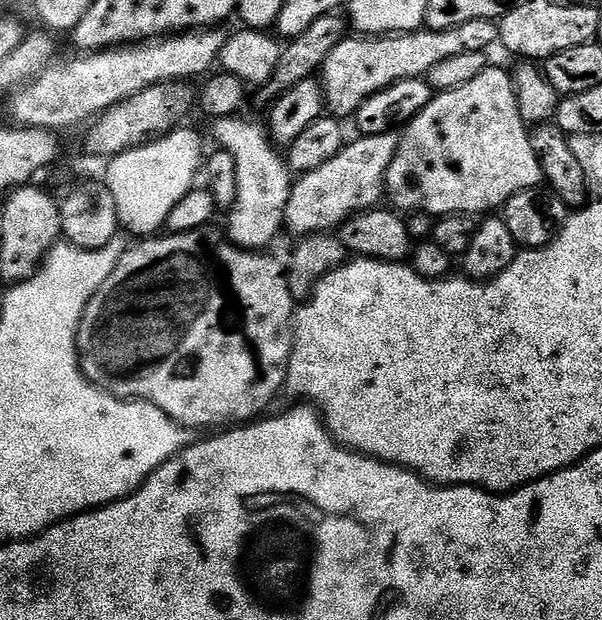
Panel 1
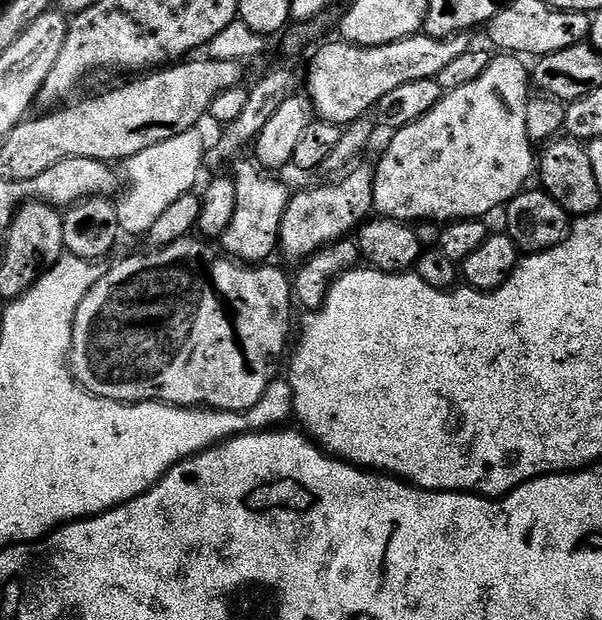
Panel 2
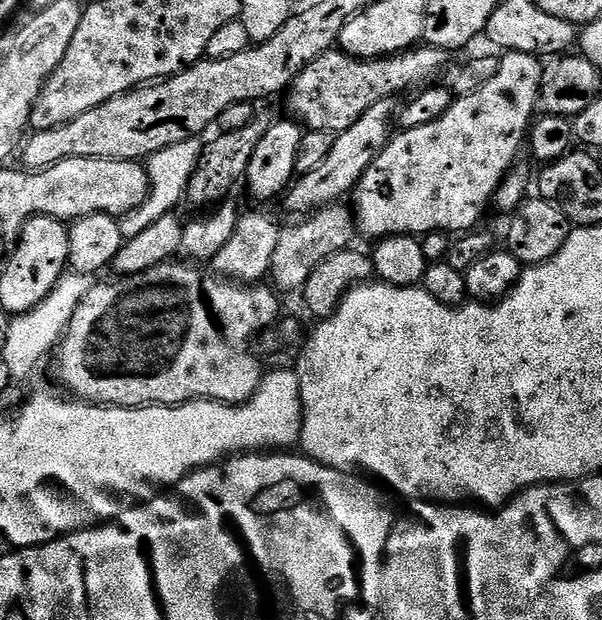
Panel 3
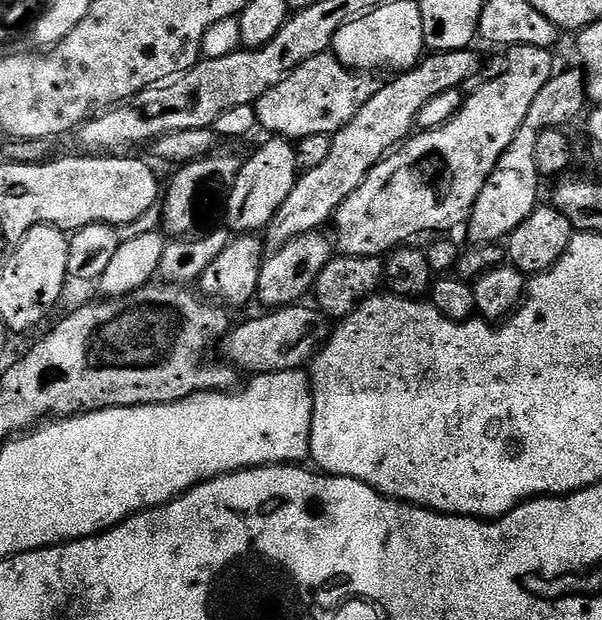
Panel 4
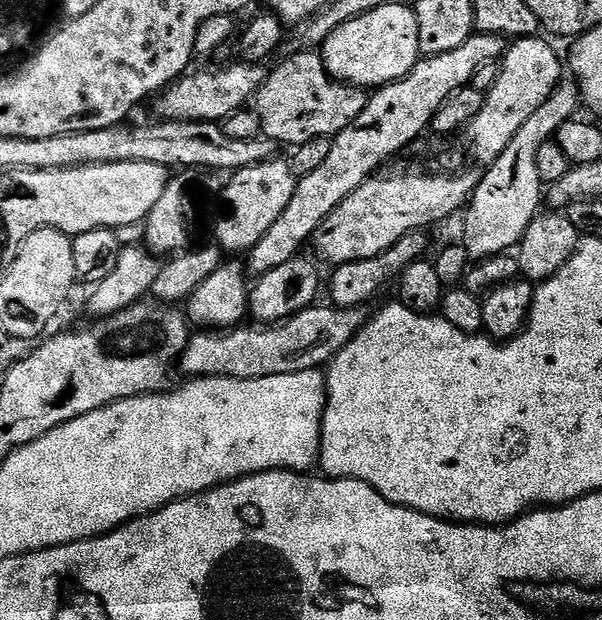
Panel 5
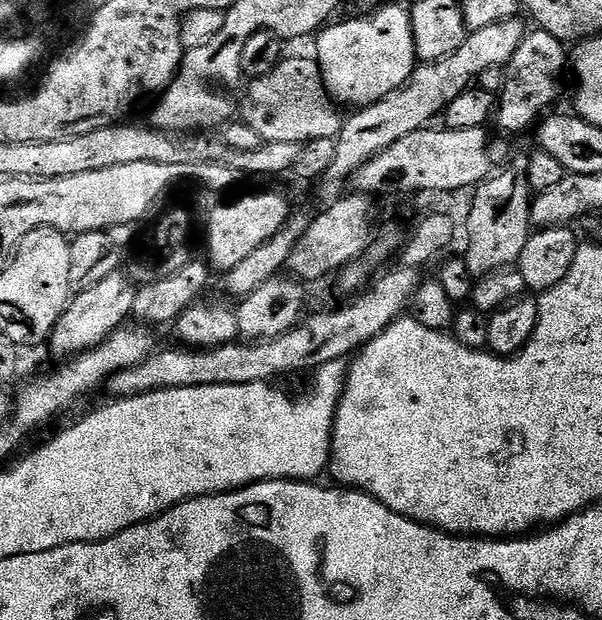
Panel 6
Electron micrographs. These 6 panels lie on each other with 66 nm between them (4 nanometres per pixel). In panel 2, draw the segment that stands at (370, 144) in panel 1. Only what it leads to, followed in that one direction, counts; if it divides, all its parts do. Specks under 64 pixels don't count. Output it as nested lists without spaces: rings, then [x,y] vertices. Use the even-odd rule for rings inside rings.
[[[371,163],[359,164],[345,171],[341,175],[345,176],[333,184],[320,184],[317,188],[304,188],[301,192],[291,193],[286,214],[282,214],[278,252],[281,257],[284,255],[292,266],[310,259],[327,244],[351,237],[360,225],[373,215],[376,173]]]

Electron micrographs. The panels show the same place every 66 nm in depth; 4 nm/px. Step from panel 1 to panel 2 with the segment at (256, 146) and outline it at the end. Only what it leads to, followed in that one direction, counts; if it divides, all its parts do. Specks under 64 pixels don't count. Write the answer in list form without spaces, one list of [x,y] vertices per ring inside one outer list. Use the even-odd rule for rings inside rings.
[[[241,159],[235,168],[234,179],[238,190],[238,206],[234,206],[234,218],[230,218],[230,226],[226,226],[224,235],[219,237],[218,244],[223,255],[245,266],[260,266],[271,261],[268,259],[272,255],[274,257],[277,255],[282,214],[286,214],[290,188],[279,184],[272,177],[275,175],[261,168],[255,159]]]

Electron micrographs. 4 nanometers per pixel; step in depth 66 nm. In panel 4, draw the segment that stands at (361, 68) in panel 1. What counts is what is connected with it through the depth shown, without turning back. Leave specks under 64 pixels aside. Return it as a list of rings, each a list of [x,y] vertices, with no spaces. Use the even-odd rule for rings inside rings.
[[[328,52],[318,54],[306,62],[302,62],[278,86],[266,90],[262,98],[257,100],[256,119],[261,129],[265,128],[268,134],[276,138],[283,138],[293,142],[299,142],[302,138],[310,138],[310,134],[326,134],[332,136],[338,130],[342,130],[374,98],[378,87],[377,77],[371,72],[357,72],[355,68],[347,68],[338,58]]]

